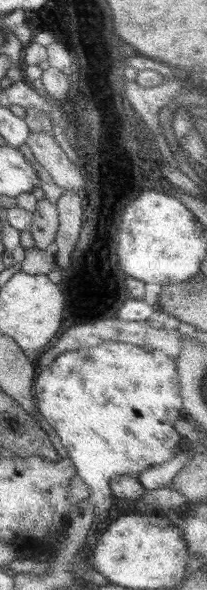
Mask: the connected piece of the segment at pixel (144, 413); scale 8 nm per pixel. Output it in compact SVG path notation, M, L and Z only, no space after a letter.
M106 341L62 351L36 374L32 389L37 410L57 432L76 474L91 491L89 499L95 514L92 531L101 529L109 521L108 512L113 501L110 482L113 479L119 476L138 478L142 471L170 461L179 453L181 436L174 424L183 417L180 379L176 361L160 349L145 351L132 343Z

